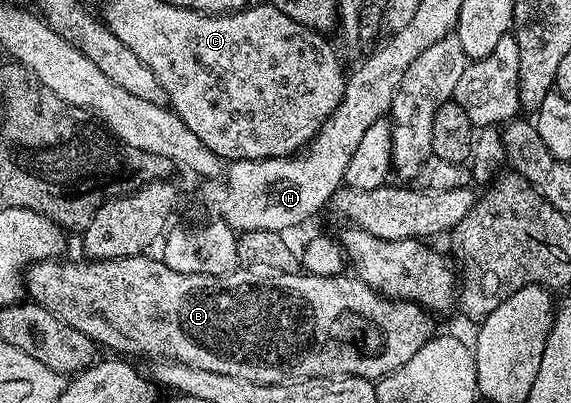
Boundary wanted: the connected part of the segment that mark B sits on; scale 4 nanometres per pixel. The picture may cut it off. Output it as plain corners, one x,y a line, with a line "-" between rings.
152,254
119,256
116,260
68,259
39,260
27,269
26,292
31,303
50,310
66,326
82,330
98,346
113,348
113,353
149,352
152,358
177,360
198,366
198,370
230,374
230,378
255,384
309,376
360,376
375,382
408,364
437,331
433,313
421,304
382,296
352,274
315,276
249,264
221,276
207,276
170,270

